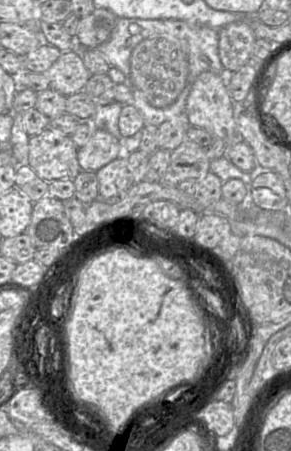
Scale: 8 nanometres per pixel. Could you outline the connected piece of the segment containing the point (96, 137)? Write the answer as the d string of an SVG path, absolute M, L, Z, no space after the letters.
M96 130L89 141L77 151L81 171L97 172L99 169L121 156L121 137L114 137L105 130Z

